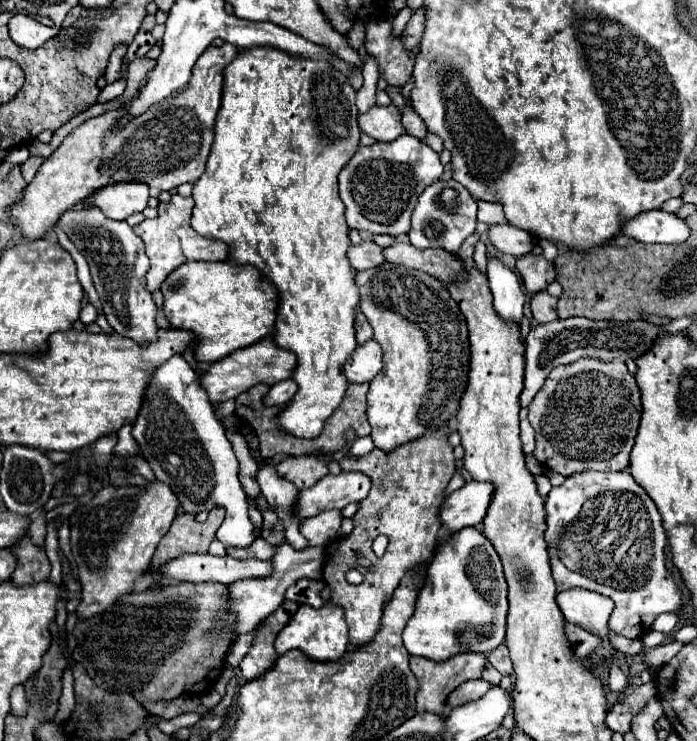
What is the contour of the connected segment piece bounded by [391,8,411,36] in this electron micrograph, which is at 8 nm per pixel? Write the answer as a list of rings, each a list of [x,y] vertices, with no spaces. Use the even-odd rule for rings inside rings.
[[[403,8],[395,18],[393,18],[393,32],[391,32],[391,36],[399,36],[401,32],[403,32],[403,28],[405,28],[405,22],[409,20],[409,16],[411,16],[411,12],[409,12],[409,8]]]

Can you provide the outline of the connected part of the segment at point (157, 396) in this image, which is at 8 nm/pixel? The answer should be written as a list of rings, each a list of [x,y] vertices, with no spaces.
[[[173,356],[155,370],[133,426],[133,438],[155,476],[177,494],[185,512],[199,514],[213,506],[225,508],[225,519],[216,538],[226,547],[249,548],[255,542],[255,526],[249,520],[247,498],[237,478],[239,462],[207,392],[199,386],[197,374],[183,356]]]

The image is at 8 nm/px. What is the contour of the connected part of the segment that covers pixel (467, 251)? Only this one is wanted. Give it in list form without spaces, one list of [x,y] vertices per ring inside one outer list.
[[[471,234],[461,245],[457,256],[460,260],[463,260],[465,268],[471,268],[471,266],[473,266],[473,248],[475,248],[475,244],[477,244],[479,240],[479,234]]]

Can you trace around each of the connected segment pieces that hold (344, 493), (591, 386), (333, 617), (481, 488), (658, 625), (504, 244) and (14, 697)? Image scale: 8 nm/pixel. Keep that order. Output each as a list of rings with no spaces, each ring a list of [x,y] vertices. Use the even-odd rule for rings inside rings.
[[[341,472],[337,476],[327,474],[315,486],[311,486],[307,490],[299,490],[293,512],[299,518],[311,518],[311,516],[321,514],[323,510],[341,510],[351,502],[361,502],[369,494],[369,488],[371,488],[371,480],[361,472]]]
[[[579,358],[577,362],[571,362],[567,366],[557,366],[555,370],[551,370],[543,388],[535,394],[527,410],[527,418],[535,430],[537,442],[533,456],[541,466],[547,466],[561,476],[571,476],[575,472],[587,470],[619,472],[629,466],[629,454],[641,418],[641,394],[635,378],[629,374],[627,366],[621,360],[603,362],[597,358]]]
[[[325,602],[319,610],[315,610],[307,604],[301,604],[299,610],[289,620],[289,624],[275,638],[274,647],[279,655],[297,648],[303,654],[307,654],[307,656],[311,656],[313,660],[319,660],[319,662],[337,660],[347,652],[347,646],[349,646],[349,634],[347,632],[349,632],[349,626],[345,622],[343,608],[339,608],[337,604]]]
[[[471,480],[463,488],[449,494],[441,508],[441,522],[449,532],[465,526],[479,526],[491,504],[495,486],[491,482]]]
[[[661,614],[661,616],[653,622],[651,628],[653,628],[653,630],[659,630],[659,632],[671,634],[671,632],[675,630],[677,622],[679,622],[679,616],[677,616],[677,614]]]
[[[499,224],[491,226],[489,230],[489,242],[501,252],[501,254],[513,254],[515,258],[525,256],[533,250],[533,236],[521,228],[515,228],[511,224]]]
[[[17,684],[15,690],[11,690],[11,708],[15,714],[25,714],[27,710],[27,700],[25,700],[25,692],[21,684]]]

